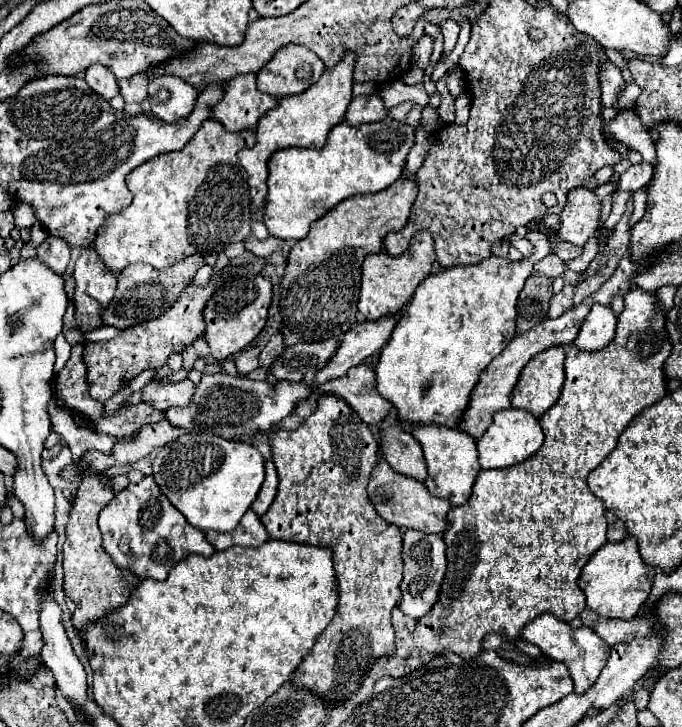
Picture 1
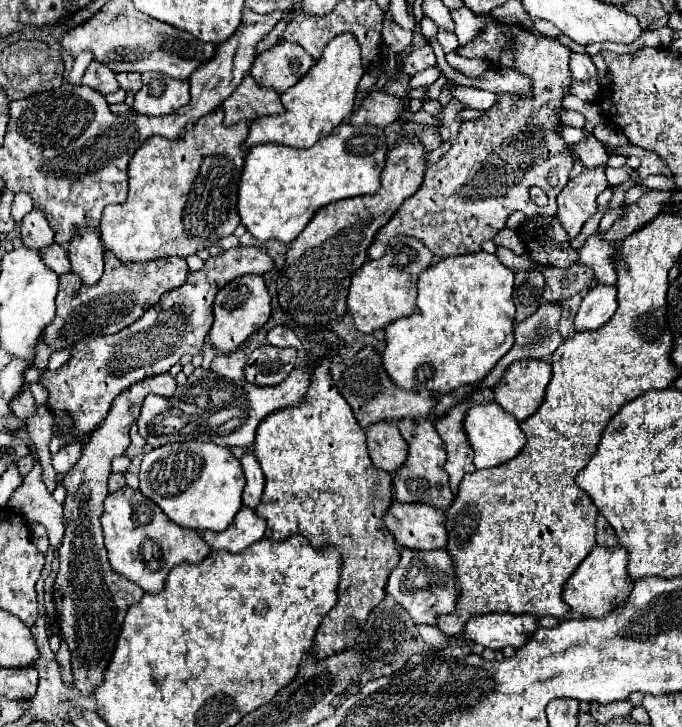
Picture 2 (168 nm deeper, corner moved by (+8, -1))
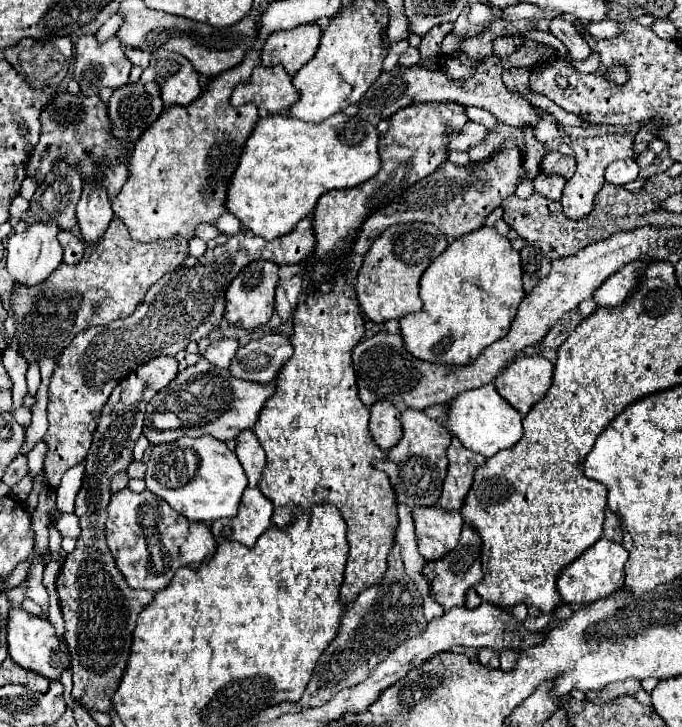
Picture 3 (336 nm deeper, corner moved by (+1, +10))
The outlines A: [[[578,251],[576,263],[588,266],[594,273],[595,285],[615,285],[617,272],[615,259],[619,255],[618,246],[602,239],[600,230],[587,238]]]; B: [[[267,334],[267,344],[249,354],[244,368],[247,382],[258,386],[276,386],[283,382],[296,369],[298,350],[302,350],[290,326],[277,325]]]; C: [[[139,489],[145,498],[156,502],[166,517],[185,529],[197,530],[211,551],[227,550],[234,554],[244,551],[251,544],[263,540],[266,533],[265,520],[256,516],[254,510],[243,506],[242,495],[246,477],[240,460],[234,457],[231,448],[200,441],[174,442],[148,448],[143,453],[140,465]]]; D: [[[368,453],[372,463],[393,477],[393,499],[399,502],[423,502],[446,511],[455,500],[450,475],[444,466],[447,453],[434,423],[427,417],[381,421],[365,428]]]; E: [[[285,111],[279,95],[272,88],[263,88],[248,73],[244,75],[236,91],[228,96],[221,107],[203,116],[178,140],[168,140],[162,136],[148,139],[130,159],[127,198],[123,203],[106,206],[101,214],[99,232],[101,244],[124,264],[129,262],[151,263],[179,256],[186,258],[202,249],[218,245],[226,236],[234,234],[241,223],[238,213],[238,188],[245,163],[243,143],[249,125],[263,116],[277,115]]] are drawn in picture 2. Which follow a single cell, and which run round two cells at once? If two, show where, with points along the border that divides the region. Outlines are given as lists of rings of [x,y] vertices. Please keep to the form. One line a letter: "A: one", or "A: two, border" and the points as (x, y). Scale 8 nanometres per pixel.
A: one
B: two, border (266, 344), (291, 346), (297, 350)
C: two, border (242, 504), (226, 527), (221, 530), (207, 529), (201, 533)
D: two, border (396, 422), (396, 427), (407, 444), (408, 449), (407, 457), (392, 476)
E: two, border (221, 106), (223, 112), (222, 122), (225, 125), (231, 125), (240, 119), (249, 124)

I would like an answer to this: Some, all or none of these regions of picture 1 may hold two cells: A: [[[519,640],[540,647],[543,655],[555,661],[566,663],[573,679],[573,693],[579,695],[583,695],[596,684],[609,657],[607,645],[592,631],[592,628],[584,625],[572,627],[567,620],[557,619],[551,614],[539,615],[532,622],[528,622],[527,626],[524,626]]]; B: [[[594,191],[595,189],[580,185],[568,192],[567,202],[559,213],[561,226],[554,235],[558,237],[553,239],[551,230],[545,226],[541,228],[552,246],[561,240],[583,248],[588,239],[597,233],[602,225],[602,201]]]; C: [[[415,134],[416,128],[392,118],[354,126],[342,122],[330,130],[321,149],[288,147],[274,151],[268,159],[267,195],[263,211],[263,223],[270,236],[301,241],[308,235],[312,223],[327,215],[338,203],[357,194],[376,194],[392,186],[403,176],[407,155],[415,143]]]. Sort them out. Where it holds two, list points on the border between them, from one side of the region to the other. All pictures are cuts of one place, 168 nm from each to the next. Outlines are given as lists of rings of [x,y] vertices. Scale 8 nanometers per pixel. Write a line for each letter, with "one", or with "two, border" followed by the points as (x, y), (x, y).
A: one
B: one
C: one

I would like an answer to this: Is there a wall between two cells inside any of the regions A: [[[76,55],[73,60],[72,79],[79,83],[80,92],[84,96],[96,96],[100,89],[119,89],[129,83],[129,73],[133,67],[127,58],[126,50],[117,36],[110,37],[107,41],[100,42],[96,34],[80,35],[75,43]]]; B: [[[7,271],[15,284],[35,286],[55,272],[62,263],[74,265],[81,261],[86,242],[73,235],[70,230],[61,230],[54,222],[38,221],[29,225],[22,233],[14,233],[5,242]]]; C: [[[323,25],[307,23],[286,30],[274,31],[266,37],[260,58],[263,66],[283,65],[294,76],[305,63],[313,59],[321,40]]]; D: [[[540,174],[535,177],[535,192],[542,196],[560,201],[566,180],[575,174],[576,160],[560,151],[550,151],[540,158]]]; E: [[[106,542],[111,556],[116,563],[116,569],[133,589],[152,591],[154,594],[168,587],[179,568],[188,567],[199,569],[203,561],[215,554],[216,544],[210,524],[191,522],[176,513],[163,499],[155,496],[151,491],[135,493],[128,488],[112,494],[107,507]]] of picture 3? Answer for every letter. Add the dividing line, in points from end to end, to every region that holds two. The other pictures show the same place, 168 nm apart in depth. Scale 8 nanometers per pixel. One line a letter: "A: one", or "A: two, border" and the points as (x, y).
A: one
B: two, border (62, 230), (57, 235), (58, 243), (62, 249), (62, 262)
C: one
D: two, border (539, 174), (558, 175), (565, 180)
E: one

